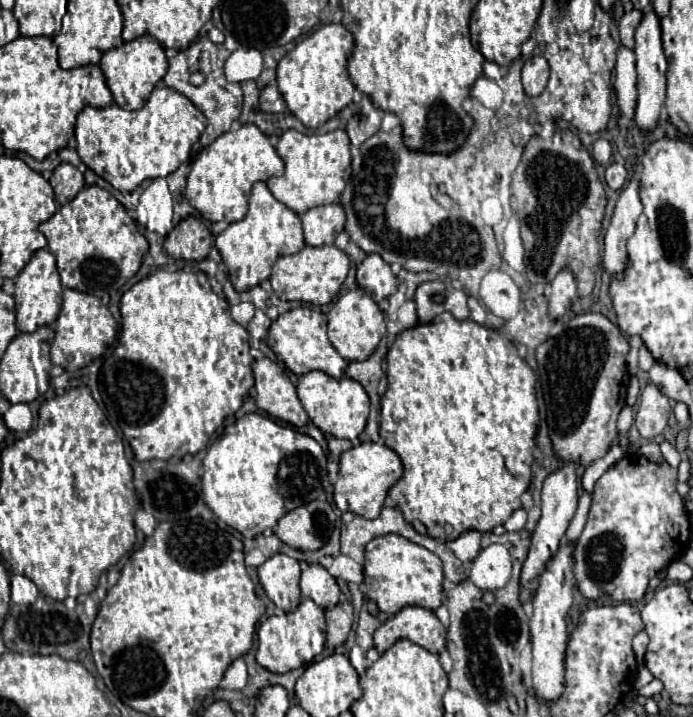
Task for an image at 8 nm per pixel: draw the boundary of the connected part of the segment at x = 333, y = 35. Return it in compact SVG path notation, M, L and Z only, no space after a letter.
M324 24L278 62L278 90L286 100L288 111L306 128L322 126L352 102L354 84L346 70L352 48L354 38L342 24Z

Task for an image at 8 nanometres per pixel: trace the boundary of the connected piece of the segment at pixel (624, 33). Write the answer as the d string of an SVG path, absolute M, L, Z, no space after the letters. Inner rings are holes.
M632 10L632 12L626 12L622 16L622 20L618 24L618 30L620 30L620 42L626 48L634 46L634 30L636 30L640 20L642 20L642 12L640 10Z

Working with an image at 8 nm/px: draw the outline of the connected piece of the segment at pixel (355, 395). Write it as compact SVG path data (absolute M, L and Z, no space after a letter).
M320 370L306 372L298 378L298 398L300 398L306 414L310 416L312 424L318 426L324 434L354 440L366 426L368 404L370 404L368 394L352 378L344 376L344 378L336 380L336 378L328 376L326 372L320 372Z

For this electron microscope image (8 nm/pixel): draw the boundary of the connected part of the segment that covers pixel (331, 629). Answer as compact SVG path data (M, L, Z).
M342 596L340 602L334 608L326 610L326 622L328 622L326 644L332 646L332 648L344 644L348 634L350 634L350 630L352 630L352 620L354 620L352 602Z

